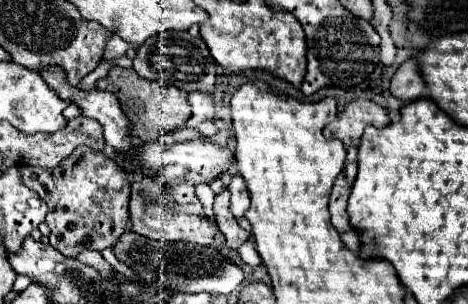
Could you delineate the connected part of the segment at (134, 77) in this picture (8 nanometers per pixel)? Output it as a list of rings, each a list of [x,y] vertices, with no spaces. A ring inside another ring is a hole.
[[[114,65],[104,79],[96,81],[96,89],[112,91],[118,97],[122,111],[130,119],[130,135],[140,137],[144,143],[156,141],[164,133],[182,127],[190,117],[190,103],[186,91],[172,85],[162,85],[158,81],[148,81],[134,73],[134,69],[122,69]]]

